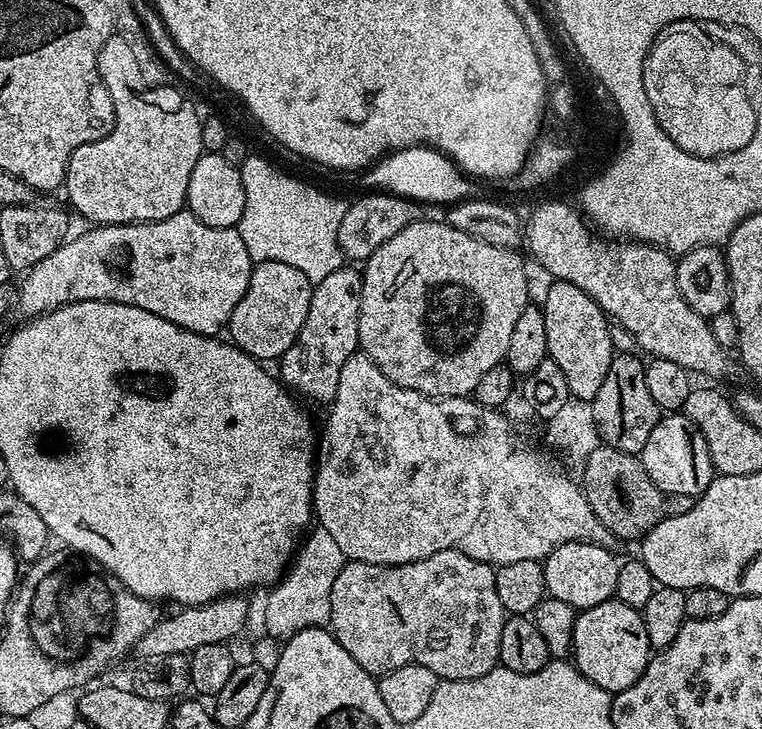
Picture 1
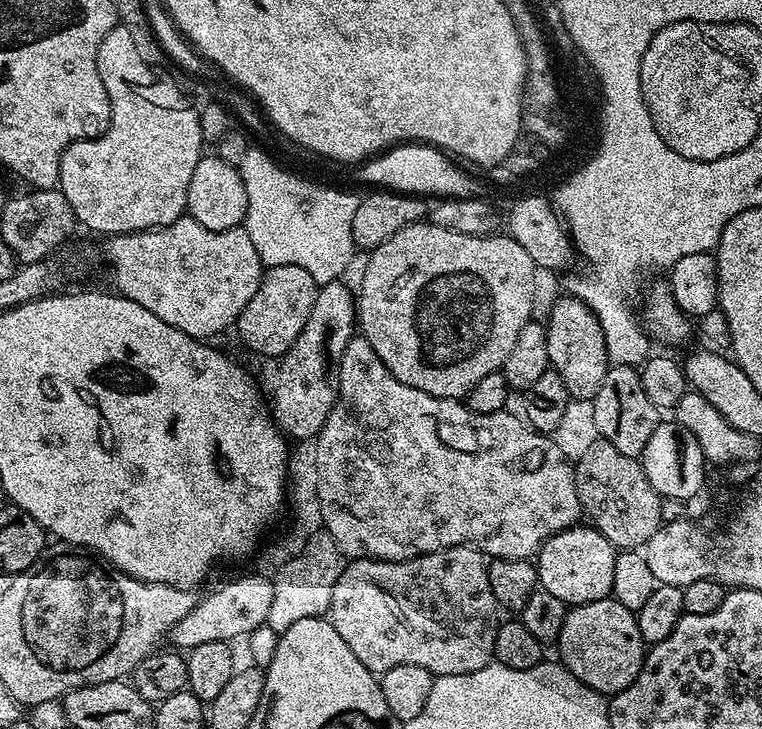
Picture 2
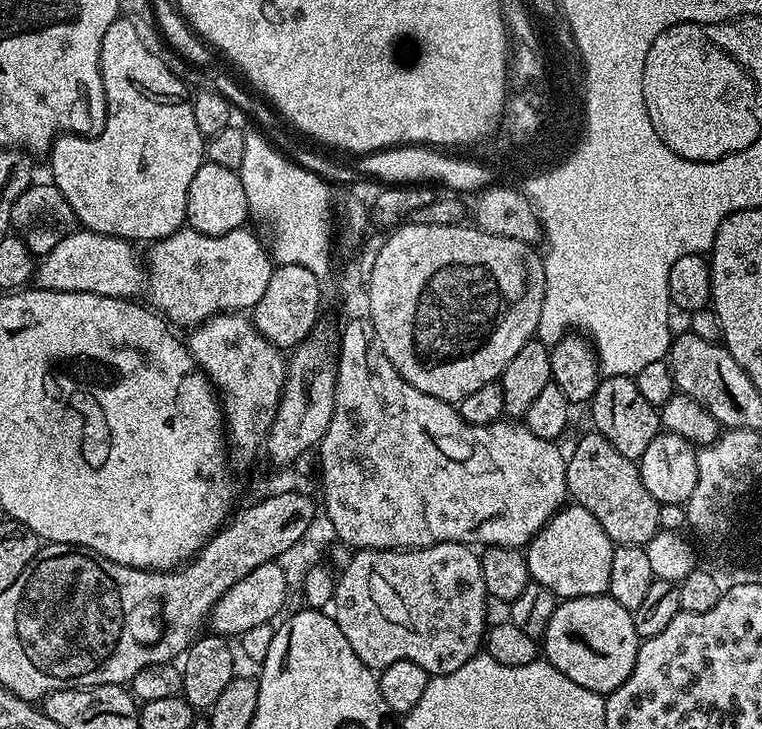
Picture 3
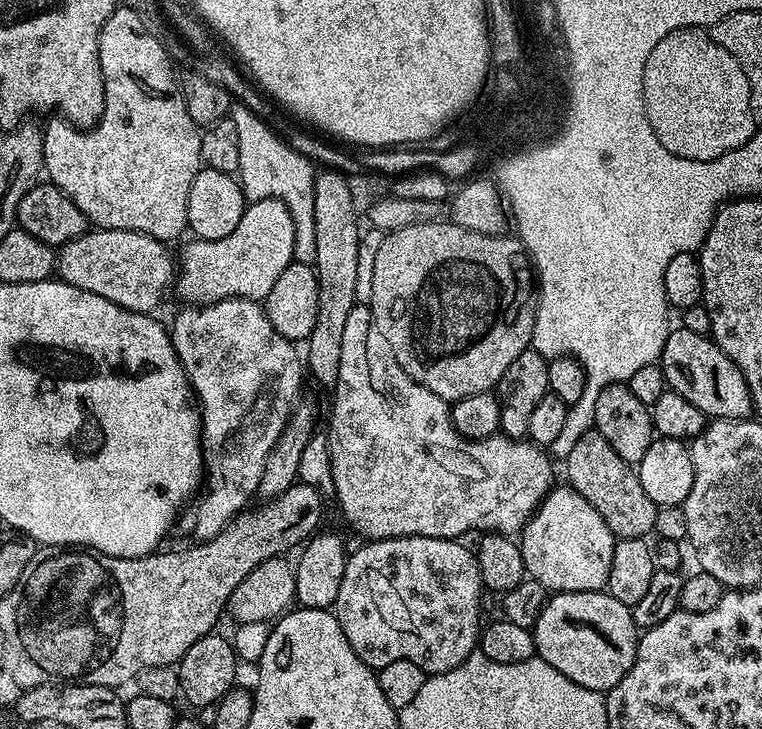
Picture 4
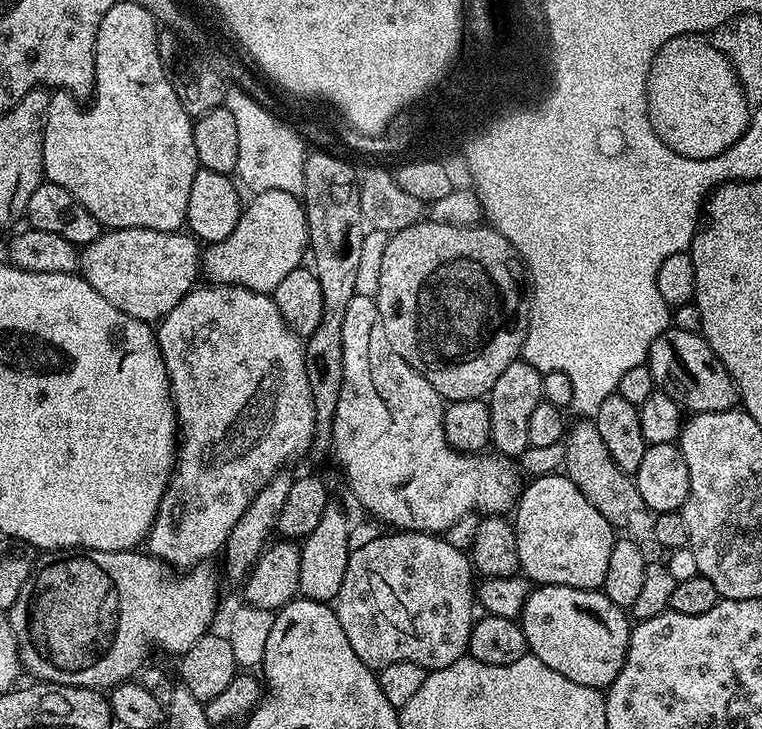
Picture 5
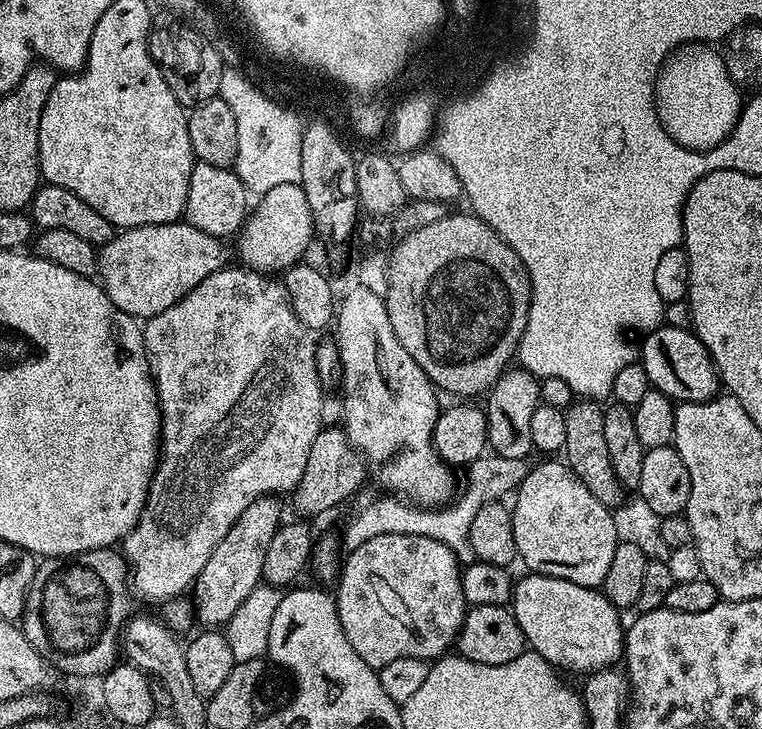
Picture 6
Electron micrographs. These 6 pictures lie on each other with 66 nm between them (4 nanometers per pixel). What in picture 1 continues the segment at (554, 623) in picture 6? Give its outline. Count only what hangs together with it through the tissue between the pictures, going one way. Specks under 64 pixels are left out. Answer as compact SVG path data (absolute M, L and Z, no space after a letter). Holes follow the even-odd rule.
M613 598L583 609L576 617L571 659L583 676L610 694L634 686L634 682L642 678L653 652L641 609L631 608Z

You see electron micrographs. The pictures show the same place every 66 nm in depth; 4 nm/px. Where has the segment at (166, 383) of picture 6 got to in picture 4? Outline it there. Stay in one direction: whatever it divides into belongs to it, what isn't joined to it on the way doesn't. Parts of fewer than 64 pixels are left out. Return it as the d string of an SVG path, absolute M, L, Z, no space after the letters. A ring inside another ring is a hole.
M235 296L213 304L184 306L181 309L170 323L170 335L198 405L200 450L204 453L208 492L201 491L195 497L191 507L179 517L178 524L186 531L193 532L197 541L203 542L217 536L235 516L245 511L247 504L244 503L248 496L256 496L258 482L262 482L262 470L266 470L266 458L274 450L282 430L288 425L288 420L301 399L302 356L301 353L300 356L296 353L297 345L293 341L282 338L282 334L270 326L270 318L255 300Z

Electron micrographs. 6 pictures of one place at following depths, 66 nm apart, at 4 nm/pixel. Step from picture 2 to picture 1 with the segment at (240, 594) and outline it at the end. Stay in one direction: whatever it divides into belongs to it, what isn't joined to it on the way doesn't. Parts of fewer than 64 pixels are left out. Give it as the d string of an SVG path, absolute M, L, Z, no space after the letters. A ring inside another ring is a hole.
M243 595L221 596L209 604L184 606L173 614L169 620L157 619L156 624L136 643L134 652L137 657L157 656L158 654L178 654L188 656L198 646L211 644L228 644L244 628L248 620L248 604Z

